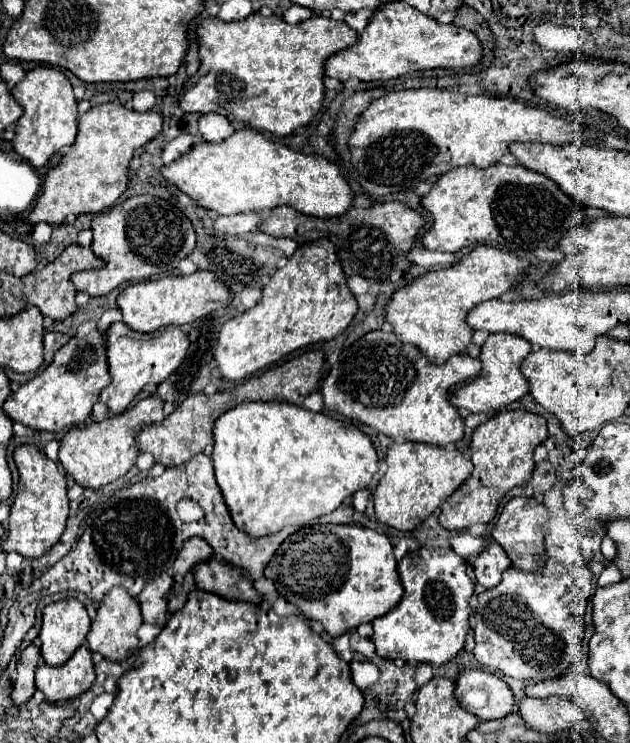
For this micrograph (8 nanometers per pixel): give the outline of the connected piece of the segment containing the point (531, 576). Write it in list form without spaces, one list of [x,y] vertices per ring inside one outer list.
[[[550,533],[546,537],[546,553],[548,563],[542,573],[526,573],[514,567],[508,567],[502,575],[502,581],[478,595],[478,613],[474,623],[474,655],[480,665],[494,673],[502,673],[522,681],[544,681],[554,679],[562,671],[566,671],[572,663],[584,657],[582,639],[584,639],[584,615],[586,605],[592,595],[592,571],[586,561],[580,557],[578,541],[570,537],[562,537],[558,533]]]

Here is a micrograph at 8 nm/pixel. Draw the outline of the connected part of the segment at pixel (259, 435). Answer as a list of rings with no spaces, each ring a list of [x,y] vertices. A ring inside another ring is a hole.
[[[286,401],[240,403],[218,417],[214,425],[212,461],[216,481],[236,527],[252,537],[276,533],[286,525],[302,527],[326,513],[332,513],[346,497],[368,487],[372,475],[378,471],[374,445],[356,425],[348,423],[346,427],[344,421],[324,413],[312,413]]]

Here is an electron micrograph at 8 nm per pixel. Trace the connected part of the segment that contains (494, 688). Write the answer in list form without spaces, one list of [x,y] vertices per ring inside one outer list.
[[[464,669],[460,673],[456,679],[456,699],[482,721],[502,719],[514,707],[514,693],[502,677],[482,669]]]

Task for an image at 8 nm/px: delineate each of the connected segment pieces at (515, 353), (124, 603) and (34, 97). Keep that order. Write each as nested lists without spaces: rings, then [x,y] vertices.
[[[492,333],[482,345],[482,373],[476,379],[470,379],[468,383],[456,387],[454,395],[450,397],[450,403],[456,409],[464,409],[468,413],[490,413],[518,401],[522,395],[528,393],[528,381],[520,373],[520,363],[530,351],[532,345],[522,337],[510,333]]]
[[[116,585],[116,589],[110,589],[98,605],[98,615],[88,631],[88,647],[94,653],[102,653],[108,661],[124,661],[138,649],[136,631],[140,625],[142,613],[136,599],[130,597],[126,589],[120,589],[120,585]]]
[[[38,67],[26,73],[26,77],[14,85],[14,99],[24,107],[24,115],[16,123],[16,137],[12,141],[14,151],[26,159],[32,167],[42,167],[46,161],[64,147],[76,141],[78,133],[78,109],[72,85],[60,69]]]

